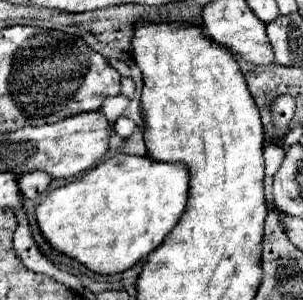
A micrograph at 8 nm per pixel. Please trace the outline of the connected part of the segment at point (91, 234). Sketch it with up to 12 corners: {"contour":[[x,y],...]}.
{"contour":[[113,155],[45,195],[59,253],[123,273],[185,211],[185,165]]}

